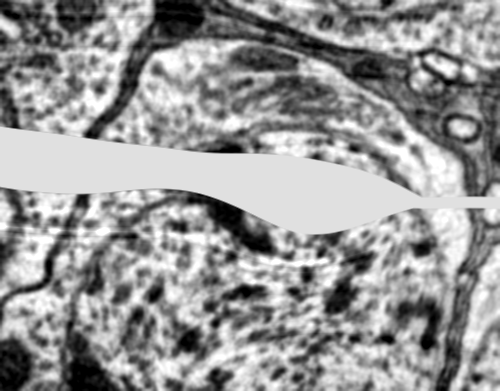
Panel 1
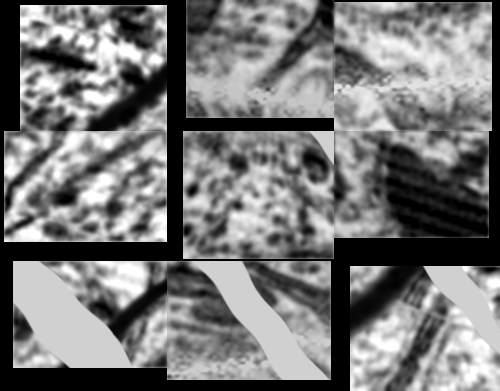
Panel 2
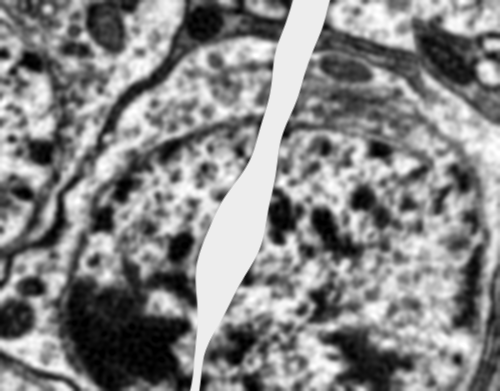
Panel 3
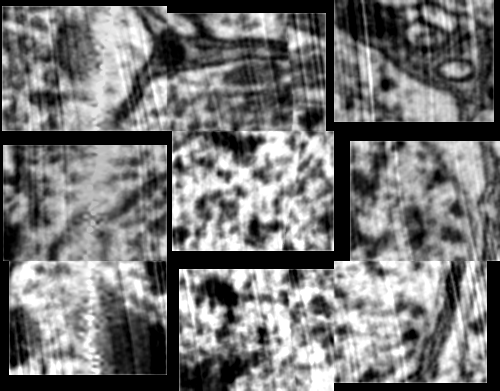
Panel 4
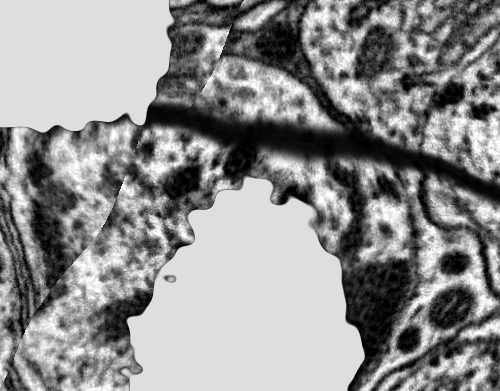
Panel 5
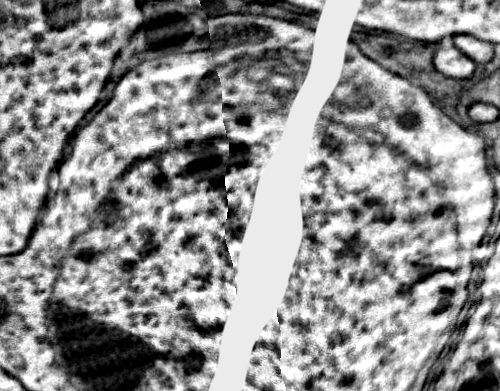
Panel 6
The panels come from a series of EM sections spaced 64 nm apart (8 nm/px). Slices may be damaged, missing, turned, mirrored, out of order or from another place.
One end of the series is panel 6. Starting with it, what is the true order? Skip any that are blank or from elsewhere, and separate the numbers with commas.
6, 1, 4, 2, 3, 5

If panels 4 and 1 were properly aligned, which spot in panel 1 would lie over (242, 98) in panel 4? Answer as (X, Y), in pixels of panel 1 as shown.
(256, 84)

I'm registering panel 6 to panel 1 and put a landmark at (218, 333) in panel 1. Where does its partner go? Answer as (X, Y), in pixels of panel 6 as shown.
(213, 279)

